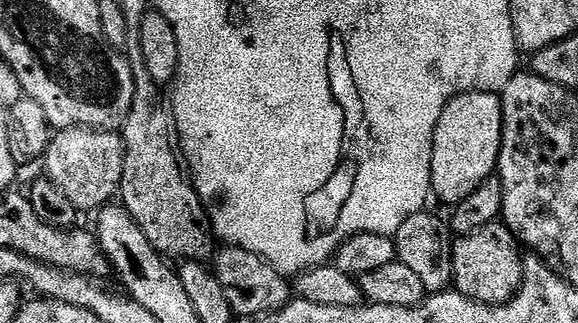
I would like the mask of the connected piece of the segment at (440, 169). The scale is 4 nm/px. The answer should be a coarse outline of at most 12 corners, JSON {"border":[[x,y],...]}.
{"border":[[457,93],[436,124],[430,189],[454,207],[497,172],[504,110]]}

